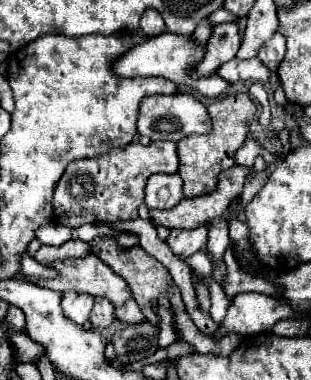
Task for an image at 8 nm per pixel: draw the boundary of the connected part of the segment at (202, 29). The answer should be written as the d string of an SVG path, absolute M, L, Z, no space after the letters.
M203 17L203 19L205 19L205 21L203 21L203 23L199 23L199 25L197 25L197 29L193 32L193 36L200 45L206 43L209 39L209 35L211 35L211 29L215 27L215 25L211 25L211 23L209 23L209 17Z

